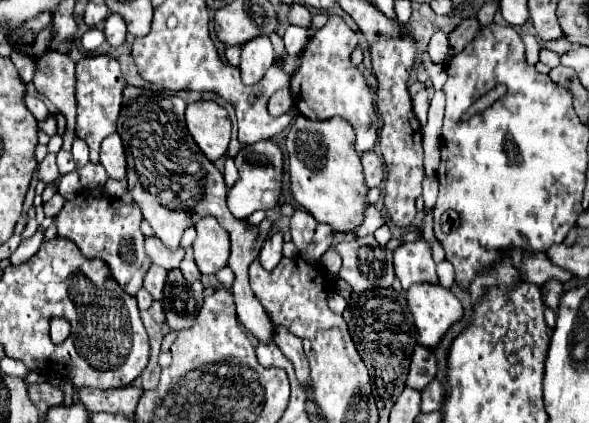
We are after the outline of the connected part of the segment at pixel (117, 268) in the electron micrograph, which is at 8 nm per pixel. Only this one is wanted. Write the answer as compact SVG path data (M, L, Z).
M80 190L74 200L64 204L54 218L54 226L58 228L58 236L72 240L86 258L102 258L120 288L134 296L138 288L142 288L144 272L150 264L144 252L144 234L140 230L142 212L136 204L122 204L118 198L106 198L96 192L104 190Z

